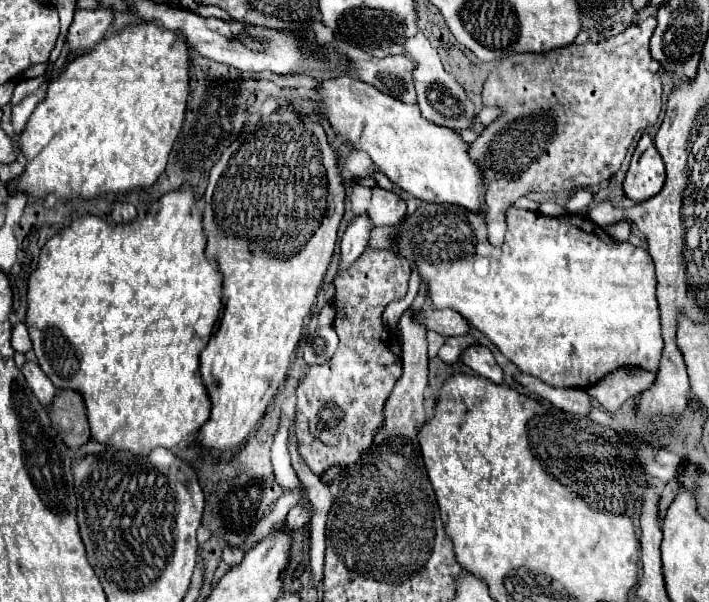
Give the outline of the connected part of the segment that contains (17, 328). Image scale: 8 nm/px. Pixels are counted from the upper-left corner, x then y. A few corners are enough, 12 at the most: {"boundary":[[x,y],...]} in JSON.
{"boundary":[[25,324],[11,330],[11,346],[15,352],[31,350]]}

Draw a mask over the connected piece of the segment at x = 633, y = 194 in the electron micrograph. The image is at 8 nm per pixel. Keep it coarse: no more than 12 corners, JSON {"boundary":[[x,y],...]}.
{"boundary":[[643,134],[623,190],[633,202],[655,196],[665,184],[665,164]]}

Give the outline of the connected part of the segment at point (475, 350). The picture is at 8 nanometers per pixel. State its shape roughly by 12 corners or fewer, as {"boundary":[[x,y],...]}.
{"boundary":[[469,344],[463,364],[493,382],[503,380],[503,370],[489,348]]}

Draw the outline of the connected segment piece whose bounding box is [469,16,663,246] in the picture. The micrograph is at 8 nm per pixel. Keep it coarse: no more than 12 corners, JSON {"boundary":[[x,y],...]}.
{"boundary":[[657,20],[513,54],[469,156],[489,242],[529,192],[599,186],[657,122]]}

